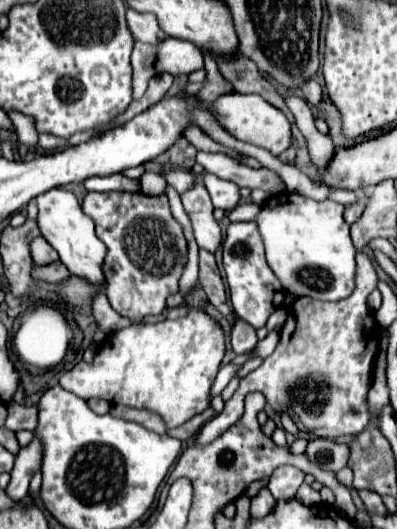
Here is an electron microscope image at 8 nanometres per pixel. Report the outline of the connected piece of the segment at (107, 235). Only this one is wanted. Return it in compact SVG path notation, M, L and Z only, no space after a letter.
M91 191L83 199L83 213L87 213L95 221L95 233L107 245L103 271L107 277L105 293L111 307L119 315L127 317L131 323L143 323L145 317L163 313L167 307L165 301L169 295L177 293L177 281L187 265L187 239L183 235L183 227L171 215L167 195L163 193L157 197L151 197L145 193L123 193L123 191L95 193Z

